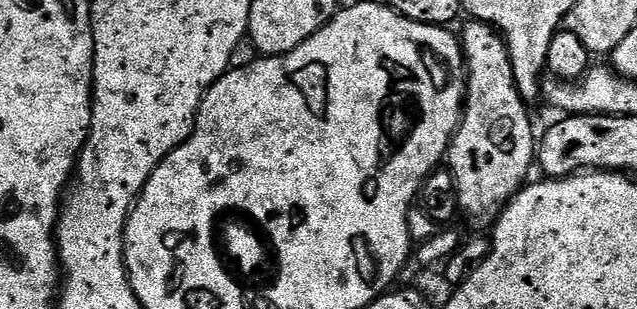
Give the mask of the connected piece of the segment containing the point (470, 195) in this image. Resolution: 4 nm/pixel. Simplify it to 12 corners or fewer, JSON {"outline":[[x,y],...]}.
{"outline":[[458,32],[466,103],[448,146],[456,202],[488,230],[525,187],[538,136],[508,41]]}

